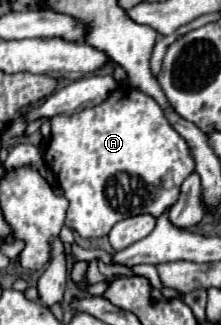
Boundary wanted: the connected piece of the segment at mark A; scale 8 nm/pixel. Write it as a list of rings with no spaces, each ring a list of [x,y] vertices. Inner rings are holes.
[[[119,87],[107,101],[83,109],[75,115],[59,115],[51,119],[51,141],[45,147],[45,163],[53,171],[63,189],[69,209],[65,225],[77,231],[83,239],[107,235],[117,221],[127,217],[137,217],[139,213],[151,213],[151,217],[161,217],[179,199],[181,183],[195,171],[195,159],[187,141],[171,127],[161,107],[133,87]]]

